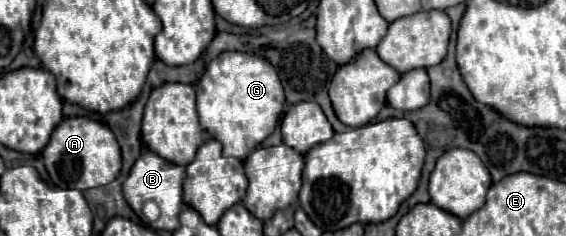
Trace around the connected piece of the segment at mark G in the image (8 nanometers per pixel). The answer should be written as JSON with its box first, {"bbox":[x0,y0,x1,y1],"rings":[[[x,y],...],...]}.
{"bbox":[197,50,285,160],"rings":[[[225,50],[213,58],[197,82],[197,114],[201,128],[223,144],[223,154],[245,160],[277,126],[285,106],[283,84],[269,60],[249,52]]]}

